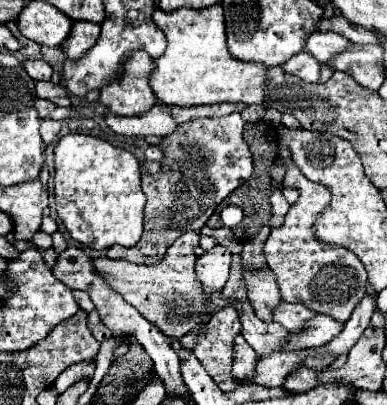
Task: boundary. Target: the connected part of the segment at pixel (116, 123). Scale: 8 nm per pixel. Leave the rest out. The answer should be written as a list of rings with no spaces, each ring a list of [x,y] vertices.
[[[153,106],[151,110],[139,114],[139,116],[115,116],[113,112],[105,112],[105,122],[115,134],[123,136],[167,136],[177,128],[173,124],[169,112],[165,112],[167,106]]]

